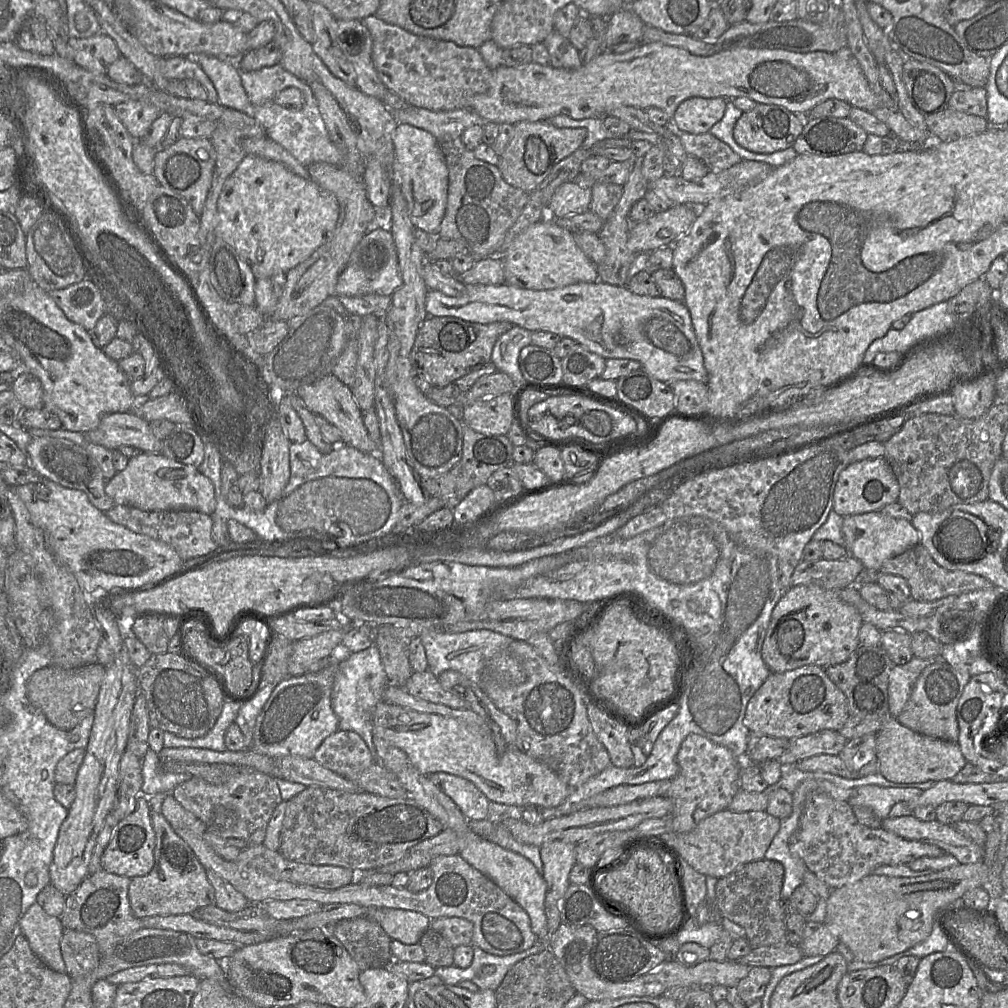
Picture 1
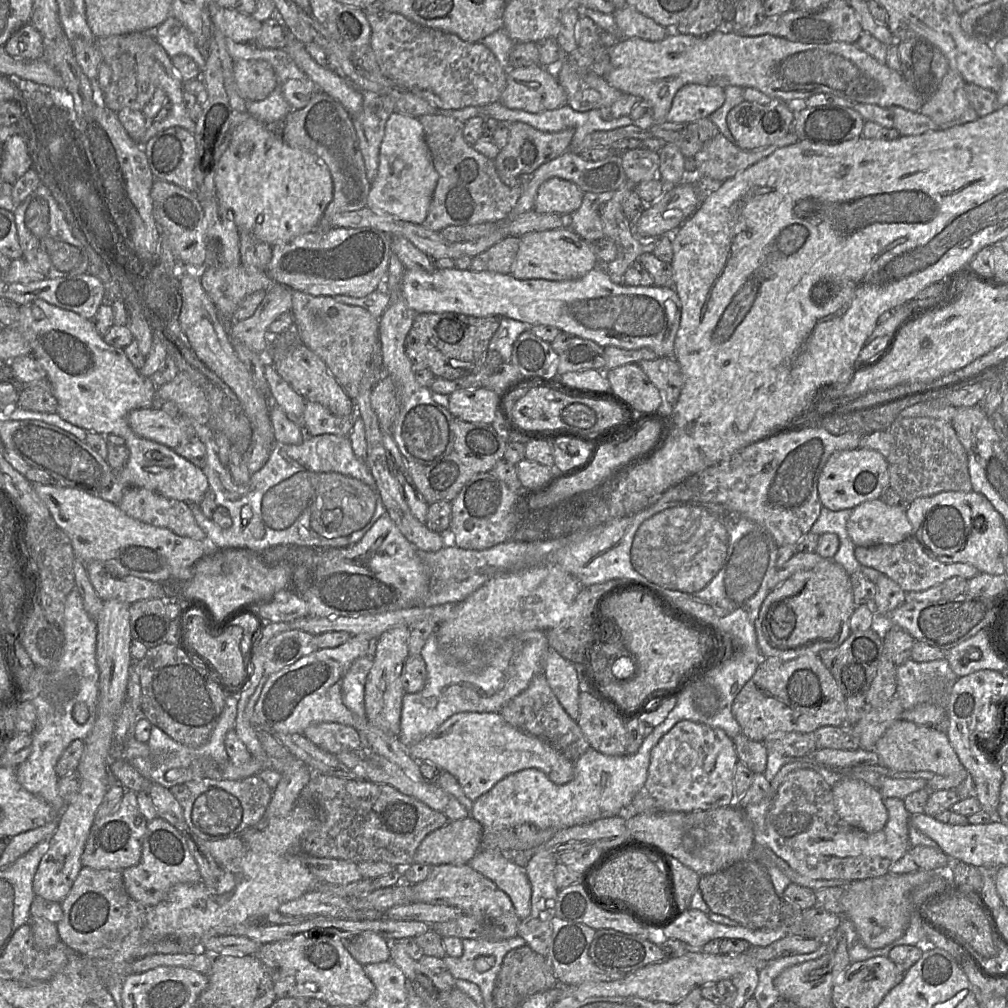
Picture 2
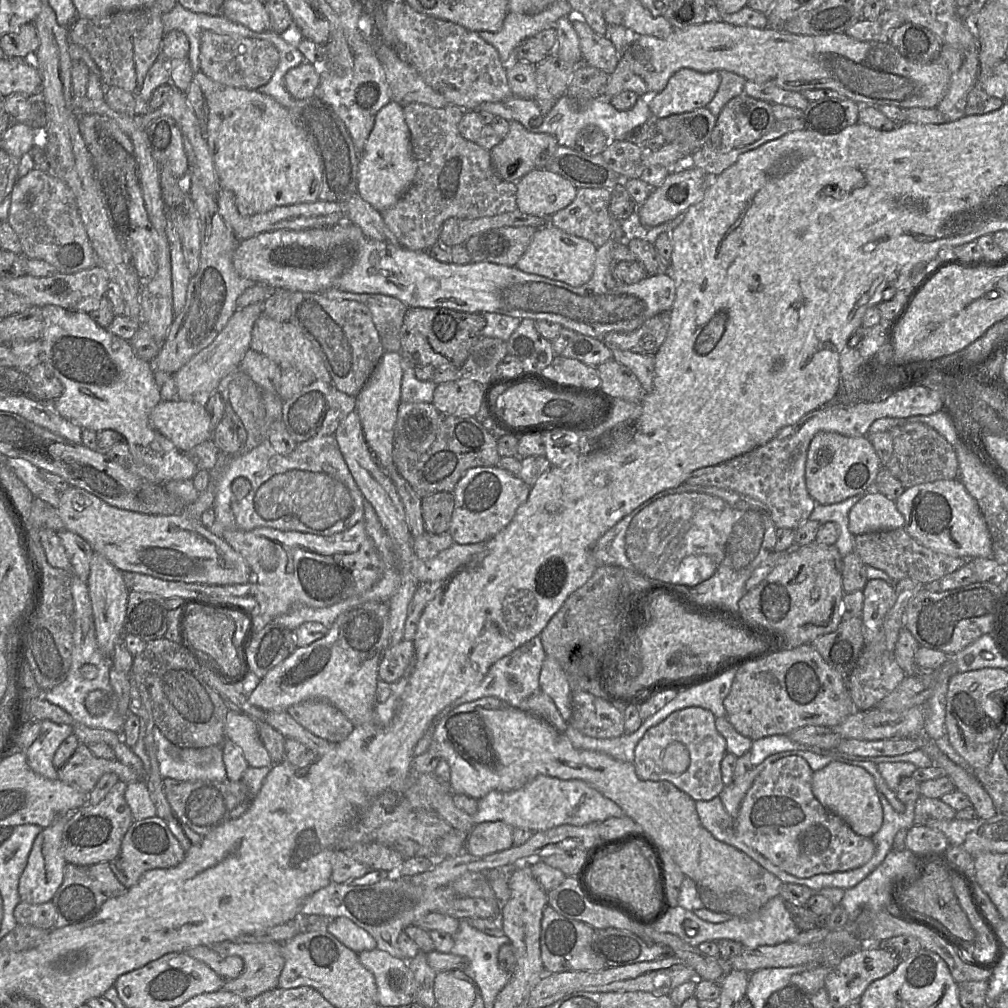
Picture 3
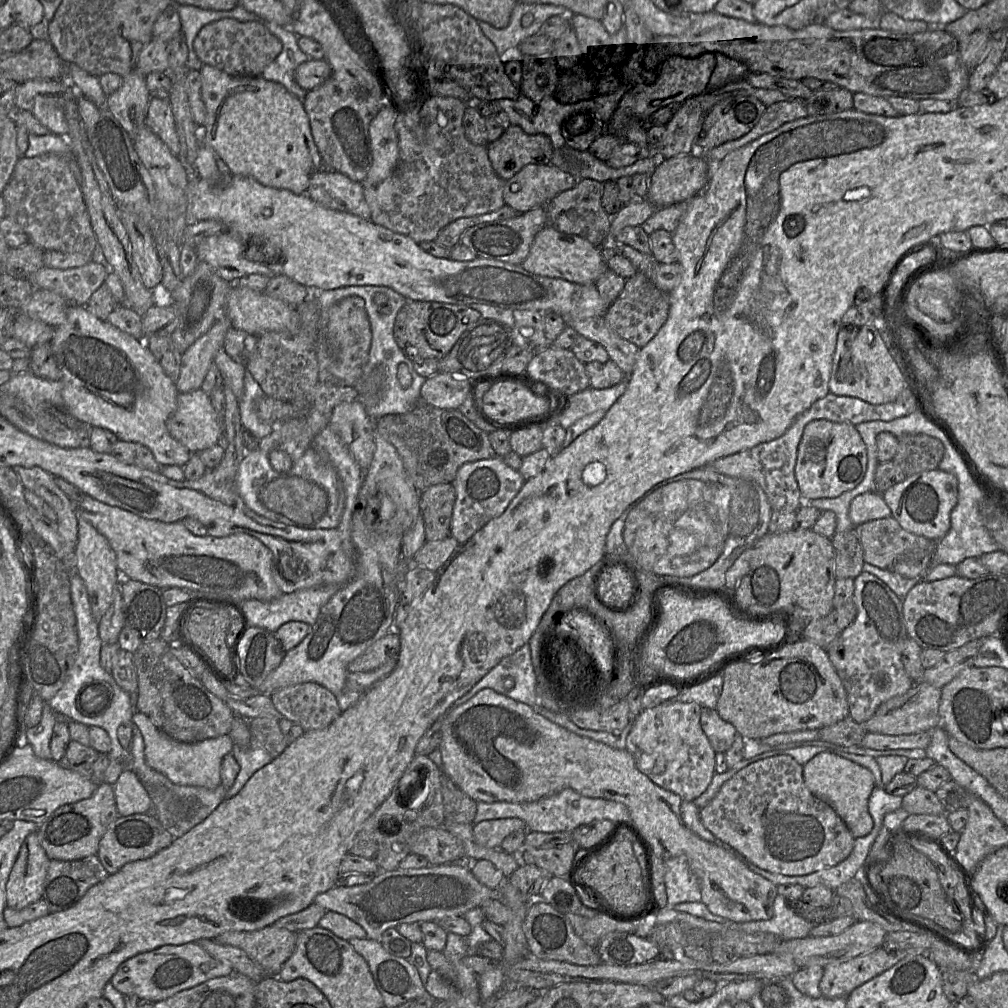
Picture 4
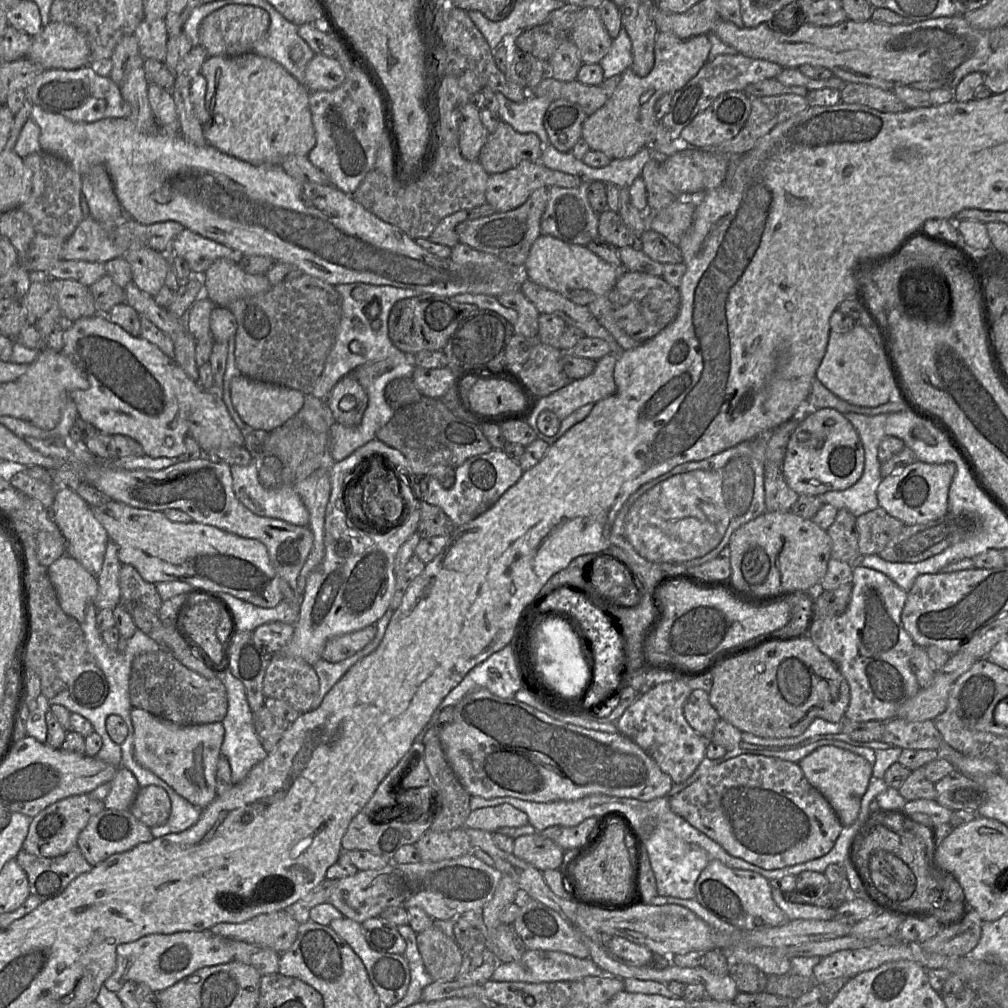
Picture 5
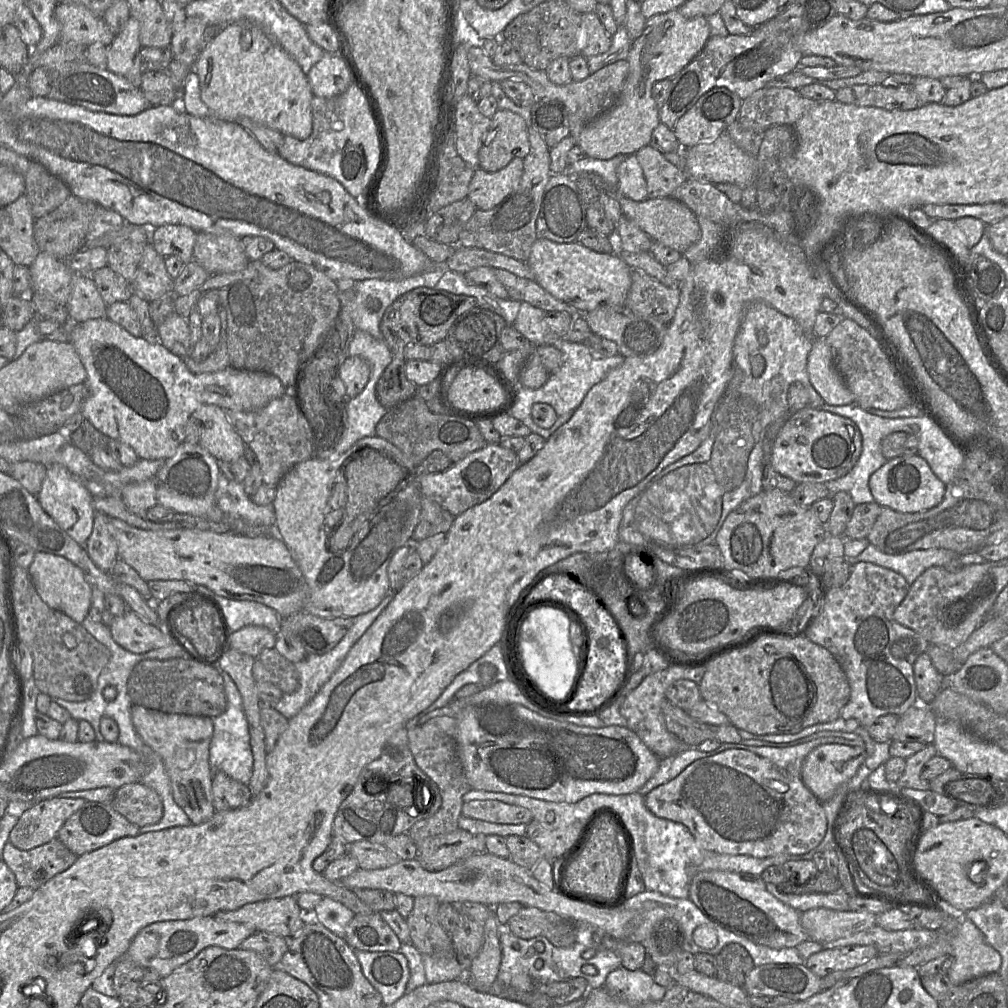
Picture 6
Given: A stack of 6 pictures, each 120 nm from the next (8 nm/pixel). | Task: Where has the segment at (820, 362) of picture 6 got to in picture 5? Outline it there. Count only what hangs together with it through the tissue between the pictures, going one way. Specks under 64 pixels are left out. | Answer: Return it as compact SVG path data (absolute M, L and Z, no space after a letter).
M856 323L844 333L830 331L815 377L835 396L856 406L876 407L898 398L895 376L884 347Z

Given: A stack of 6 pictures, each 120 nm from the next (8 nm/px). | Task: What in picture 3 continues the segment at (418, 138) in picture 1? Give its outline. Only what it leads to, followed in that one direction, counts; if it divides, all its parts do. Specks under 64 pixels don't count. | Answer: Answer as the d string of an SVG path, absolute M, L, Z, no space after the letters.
M391 100L377 113L373 129L361 153L358 193L372 207L383 212L394 206L412 184L417 163L412 153L410 131L403 106Z

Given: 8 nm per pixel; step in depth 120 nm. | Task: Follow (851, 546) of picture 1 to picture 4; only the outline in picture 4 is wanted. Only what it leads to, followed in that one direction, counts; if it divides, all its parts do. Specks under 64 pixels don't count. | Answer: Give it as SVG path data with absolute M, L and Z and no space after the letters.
M865 492L853 499L848 515L853 525L858 526L868 521L888 518L892 512L881 493Z

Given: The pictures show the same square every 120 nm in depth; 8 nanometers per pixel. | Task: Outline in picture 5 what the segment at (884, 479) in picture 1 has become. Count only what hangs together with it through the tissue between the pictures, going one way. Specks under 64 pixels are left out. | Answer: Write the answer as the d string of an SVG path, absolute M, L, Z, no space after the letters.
M821 408L807 414L791 433L782 462L782 474L798 495L817 496L828 491L845 490L863 473L864 449L859 435L844 414Z

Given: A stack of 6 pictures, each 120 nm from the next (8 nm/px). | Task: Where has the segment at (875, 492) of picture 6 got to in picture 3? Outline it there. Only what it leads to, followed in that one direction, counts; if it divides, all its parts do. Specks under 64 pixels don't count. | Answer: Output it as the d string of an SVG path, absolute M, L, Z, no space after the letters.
M958 478L907 488L895 504L905 520L903 529L922 546L964 559L993 557L991 536L979 505Z

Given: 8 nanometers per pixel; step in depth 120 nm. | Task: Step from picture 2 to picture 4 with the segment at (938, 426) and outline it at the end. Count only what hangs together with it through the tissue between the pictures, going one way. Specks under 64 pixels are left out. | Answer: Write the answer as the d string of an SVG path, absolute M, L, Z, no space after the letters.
M902 434L895 436L898 448L891 459L908 476L939 469L945 448L937 438L926 434Z

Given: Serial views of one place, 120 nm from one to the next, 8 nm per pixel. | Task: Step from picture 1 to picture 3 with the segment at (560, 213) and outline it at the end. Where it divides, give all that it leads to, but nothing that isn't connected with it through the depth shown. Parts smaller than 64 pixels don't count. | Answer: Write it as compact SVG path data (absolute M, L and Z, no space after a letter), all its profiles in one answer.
M535 169L516 182L517 209L522 213L549 218L567 207L577 194L577 188L558 174Z

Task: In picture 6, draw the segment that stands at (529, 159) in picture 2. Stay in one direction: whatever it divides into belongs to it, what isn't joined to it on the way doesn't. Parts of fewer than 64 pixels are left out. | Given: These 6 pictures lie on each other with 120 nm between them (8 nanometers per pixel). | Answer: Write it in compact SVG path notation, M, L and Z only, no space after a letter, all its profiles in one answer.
M498 109L490 119L489 129L479 150L479 168L496 172L515 158L524 158L530 151L528 129L518 114Z

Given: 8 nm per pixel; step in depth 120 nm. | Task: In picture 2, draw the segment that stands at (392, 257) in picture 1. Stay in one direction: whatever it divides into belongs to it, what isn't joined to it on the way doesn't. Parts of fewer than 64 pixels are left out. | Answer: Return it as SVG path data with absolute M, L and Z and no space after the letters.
M335 227L316 230L299 235L292 240L271 246L272 257L265 273L276 285L283 285L293 291L301 291L313 296L348 295L363 297L384 287L389 271L391 235L371 227Z

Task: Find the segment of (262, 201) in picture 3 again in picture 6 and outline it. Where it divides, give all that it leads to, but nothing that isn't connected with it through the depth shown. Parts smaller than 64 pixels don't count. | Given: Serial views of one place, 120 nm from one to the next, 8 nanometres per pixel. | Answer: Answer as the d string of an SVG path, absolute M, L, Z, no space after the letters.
M250 21L223 25L199 54L194 72L199 76L201 98L212 117L229 122L248 117L283 136L300 140L311 135L314 95L306 75L295 60Z

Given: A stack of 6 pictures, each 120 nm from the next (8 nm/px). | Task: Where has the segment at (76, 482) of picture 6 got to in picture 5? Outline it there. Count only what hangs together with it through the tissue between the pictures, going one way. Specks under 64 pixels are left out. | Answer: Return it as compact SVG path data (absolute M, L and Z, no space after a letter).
M60 486L50 509L50 516L66 540L66 555L78 561L91 575L97 577L102 569L109 536L95 518L92 508L71 488Z

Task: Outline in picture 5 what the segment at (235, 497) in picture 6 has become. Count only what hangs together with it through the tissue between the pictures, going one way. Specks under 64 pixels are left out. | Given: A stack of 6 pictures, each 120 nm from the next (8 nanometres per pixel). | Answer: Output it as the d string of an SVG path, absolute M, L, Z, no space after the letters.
M255 460L248 465L231 466L233 490L237 499L251 512L258 516L283 520L296 526L309 525L309 512L295 491L294 485L281 485L266 489L259 482L259 467Z

